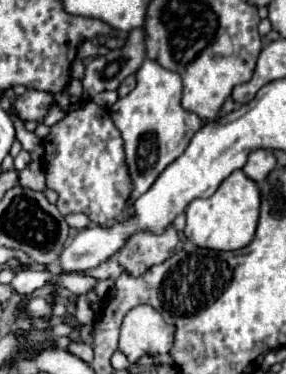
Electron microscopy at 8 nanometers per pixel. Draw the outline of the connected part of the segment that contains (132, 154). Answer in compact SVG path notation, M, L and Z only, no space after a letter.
M145 60L145 64L137 70L137 86L125 96L119 98L111 106L111 118L119 128L125 140L125 154L129 164L129 176L133 180L133 194L127 204L127 214L133 212L131 204L137 196L149 190L155 178L185 150L185 144L193 138L197 128L201 128L203 120L183 110L181 106L181 76L153 60Z

